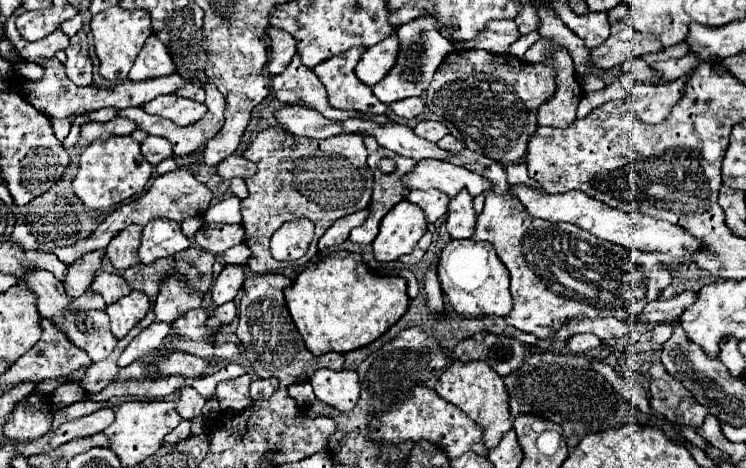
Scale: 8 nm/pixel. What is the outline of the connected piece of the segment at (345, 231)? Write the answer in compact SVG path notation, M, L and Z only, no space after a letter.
M369 207L363 209L363 211L357 211L357 213L351 213L349 217L343 217L339 219L335 225L331 225L321 237L319 237L319 243L317 243L317 249L323 251L327 247L333 247L333 245L341 245L343 241L347 241L349 237L349 231L357 225L361 225L369 215Z

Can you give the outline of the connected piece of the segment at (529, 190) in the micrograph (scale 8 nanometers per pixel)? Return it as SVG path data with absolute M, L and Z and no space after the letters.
M513 185L509 189L509 195L517 197L531 217L545 219L545 221L555 221L555 223L559 223L559 221L573 223L573 225L593 233L595 237L617 243L625 249L637 249L637 251L647 251L647 253L659 251L659 253L669 253L671 257L679 259L679 257L691 257L695 251L699 251L703 247L701 239L689 235L685 229L681 229L675 223L653 219L653 217L647 217L647 215L621 213L621 211L611 209L609 205L605 205L597 199L591 199L585 193L579 193L579 191L569 191L569 193L563 193L563 195L547 195L547 193L541 193L537 189L533 189L533 187L527 187L527 185Z

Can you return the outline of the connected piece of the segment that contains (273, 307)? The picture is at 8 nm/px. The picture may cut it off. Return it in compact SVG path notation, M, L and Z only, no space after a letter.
M263 273L263 275L247 277L243 283L243 297L239 301L239 325L235 331L255 375L259 379L275 377L279 381L279 387L309 381L313 373L321 367L329 367L333 371L343 369L341 353L327 353L327 355L315 357L305 347L285 305L283 289L287 285L291 285L291 279L279 273Z

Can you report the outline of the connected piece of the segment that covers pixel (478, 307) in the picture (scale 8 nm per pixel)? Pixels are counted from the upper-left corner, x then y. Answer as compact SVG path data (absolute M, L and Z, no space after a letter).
M473 239L449 241L439 257L439 281L443 293L447 295L455 313L463 317L485 317L499 315L505 317L511 309L511 293L509 293L509 273L501 259L497 257L493 245Z

